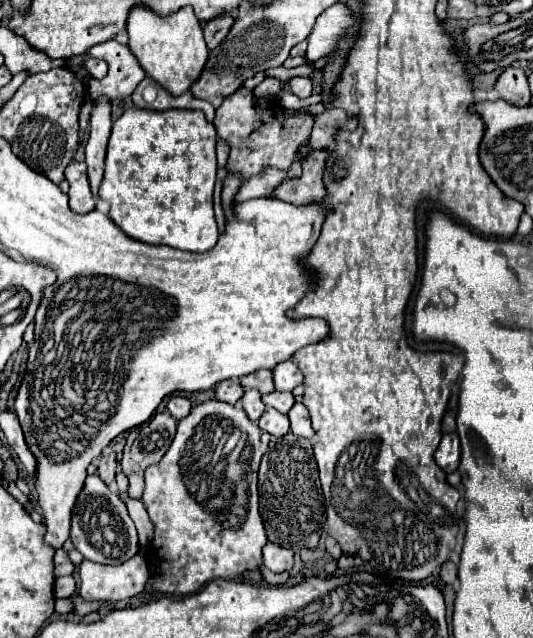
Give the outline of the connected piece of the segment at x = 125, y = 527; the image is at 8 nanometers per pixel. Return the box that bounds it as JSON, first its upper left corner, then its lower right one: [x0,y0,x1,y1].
[71,474,137,564]

